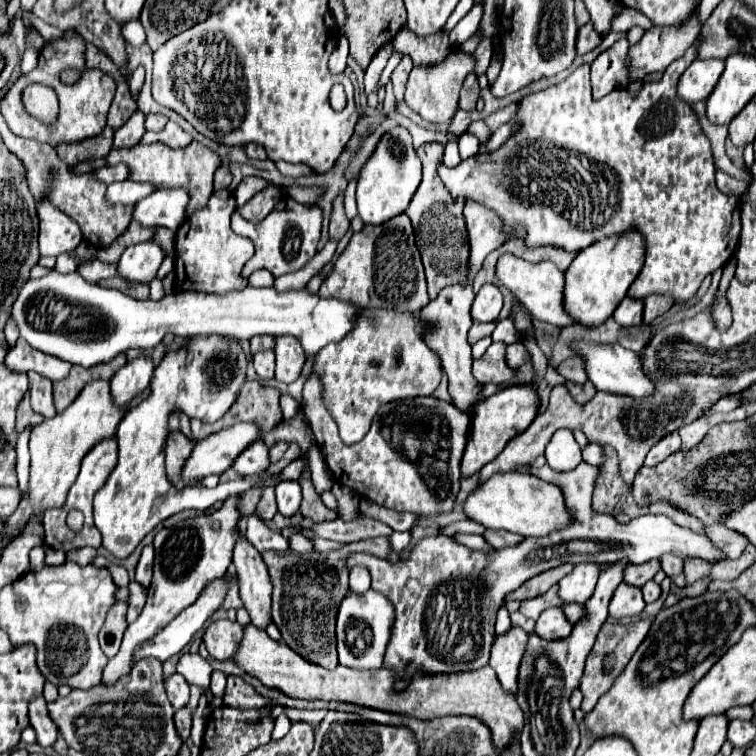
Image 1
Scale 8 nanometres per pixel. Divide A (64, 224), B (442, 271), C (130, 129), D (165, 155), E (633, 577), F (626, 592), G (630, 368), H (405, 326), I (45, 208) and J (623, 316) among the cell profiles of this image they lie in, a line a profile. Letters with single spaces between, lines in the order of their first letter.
A I
B
C
D
E
F
G
H
J

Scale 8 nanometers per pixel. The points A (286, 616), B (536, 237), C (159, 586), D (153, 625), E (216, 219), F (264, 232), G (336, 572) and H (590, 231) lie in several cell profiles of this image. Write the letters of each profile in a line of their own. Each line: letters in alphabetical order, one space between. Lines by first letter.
A G
B H
C D
E
F

